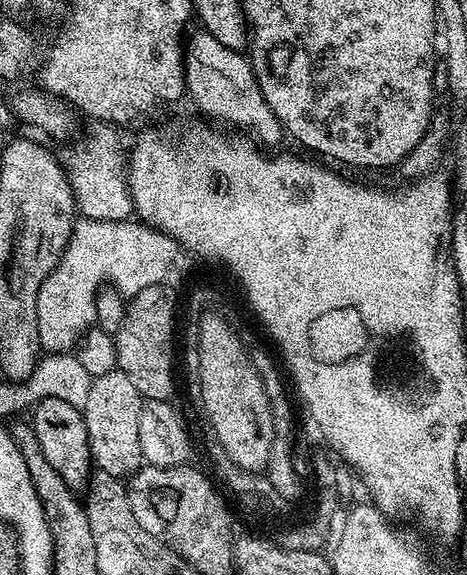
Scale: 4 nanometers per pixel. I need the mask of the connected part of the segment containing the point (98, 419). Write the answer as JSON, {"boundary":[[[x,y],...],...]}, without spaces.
{"boundary":[[[118,369],[102,373],[102,377],[94,379],[90,385],[90,393],[82,410],[92,461],[99,470],[110,473],[116,479],[131,477],[142,466],[144,454],[138,441],[138,417],[142,413],[144,401],[144,396],[134,389],[134,381],[130,381],[130,377]]]}

